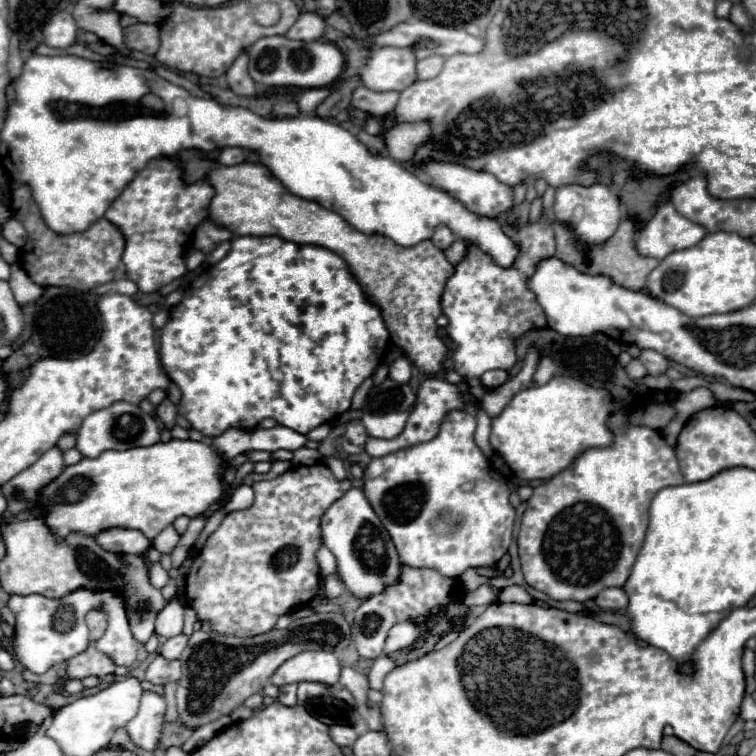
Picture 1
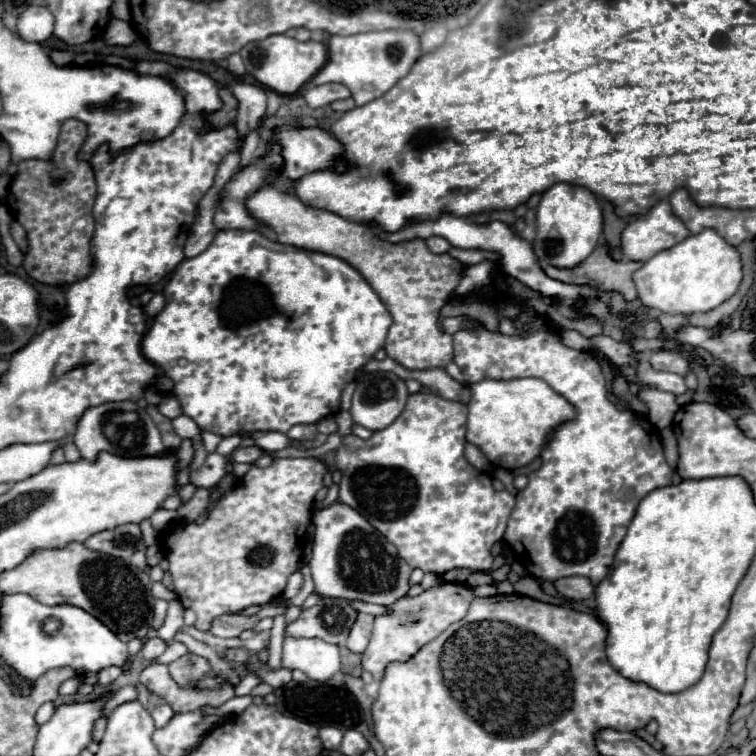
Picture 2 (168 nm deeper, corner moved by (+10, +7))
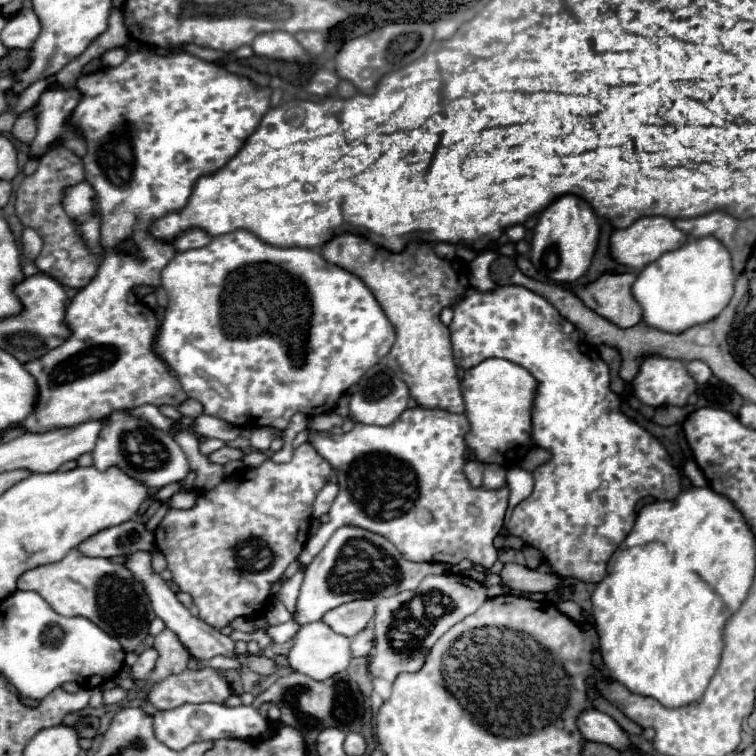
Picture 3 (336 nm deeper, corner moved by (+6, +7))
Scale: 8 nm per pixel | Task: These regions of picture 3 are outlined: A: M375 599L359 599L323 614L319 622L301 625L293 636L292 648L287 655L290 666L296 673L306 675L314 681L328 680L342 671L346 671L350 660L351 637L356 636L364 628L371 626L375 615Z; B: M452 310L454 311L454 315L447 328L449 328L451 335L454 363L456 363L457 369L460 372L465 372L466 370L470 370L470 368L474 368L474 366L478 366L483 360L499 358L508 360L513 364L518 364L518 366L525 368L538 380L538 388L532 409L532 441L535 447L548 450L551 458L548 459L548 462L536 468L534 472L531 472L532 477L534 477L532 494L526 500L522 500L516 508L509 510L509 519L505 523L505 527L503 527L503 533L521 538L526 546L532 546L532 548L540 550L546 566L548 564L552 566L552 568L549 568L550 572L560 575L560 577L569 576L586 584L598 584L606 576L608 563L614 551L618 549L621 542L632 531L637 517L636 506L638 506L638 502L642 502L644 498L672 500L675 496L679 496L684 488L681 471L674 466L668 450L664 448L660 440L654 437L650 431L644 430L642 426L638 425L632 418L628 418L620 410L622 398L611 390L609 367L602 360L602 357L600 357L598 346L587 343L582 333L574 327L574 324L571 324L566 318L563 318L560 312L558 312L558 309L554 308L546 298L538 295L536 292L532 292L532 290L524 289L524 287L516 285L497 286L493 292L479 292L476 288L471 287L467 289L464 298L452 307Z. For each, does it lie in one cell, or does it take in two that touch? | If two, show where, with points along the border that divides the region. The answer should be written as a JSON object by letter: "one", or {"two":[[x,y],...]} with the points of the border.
{"A":{"two":[[320,621],[339,634],[350,637]]},"B":"one"}

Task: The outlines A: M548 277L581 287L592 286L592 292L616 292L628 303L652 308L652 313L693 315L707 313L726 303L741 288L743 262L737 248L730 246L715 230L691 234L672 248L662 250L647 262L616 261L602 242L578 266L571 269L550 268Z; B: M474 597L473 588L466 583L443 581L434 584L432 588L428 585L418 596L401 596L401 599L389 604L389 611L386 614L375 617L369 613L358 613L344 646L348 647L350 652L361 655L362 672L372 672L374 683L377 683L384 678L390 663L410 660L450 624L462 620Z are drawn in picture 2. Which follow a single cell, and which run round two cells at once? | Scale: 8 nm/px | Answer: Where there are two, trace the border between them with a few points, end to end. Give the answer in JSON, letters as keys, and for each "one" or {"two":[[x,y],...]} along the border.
{"A":{"two":[[642,263],[632,275],[636,291],[636,303]]},"B":{"two":[[375,617],[370,638],[361,654]]}}

